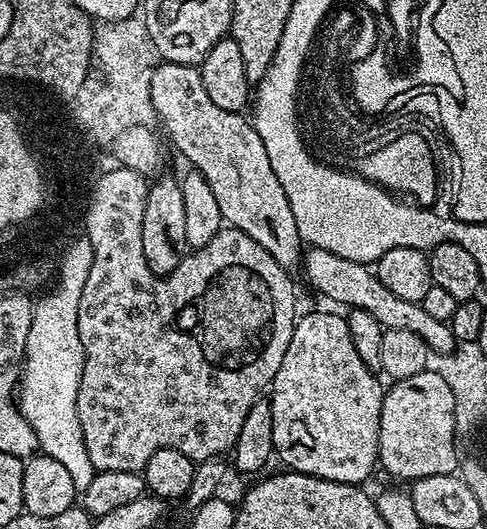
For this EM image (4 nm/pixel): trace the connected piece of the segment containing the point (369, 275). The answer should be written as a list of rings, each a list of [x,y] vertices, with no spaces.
[[[312,247],[306,248],[303,253],[303,270],[305,277],[325,297],[345,305],[349,309],[362,309],[375,319],[385,330],[391,331],[412,331],[419,335],[423,343],[434,353],[451,352],[455,348],[455,338],[446,322],[435,319],[430,312],[425,311],[422,302],[399,299],[376,275],[376,272],[369,265],[361,265],[358,261],[343,259],[343,255],[335,255],[331,251],[323,251]]]

